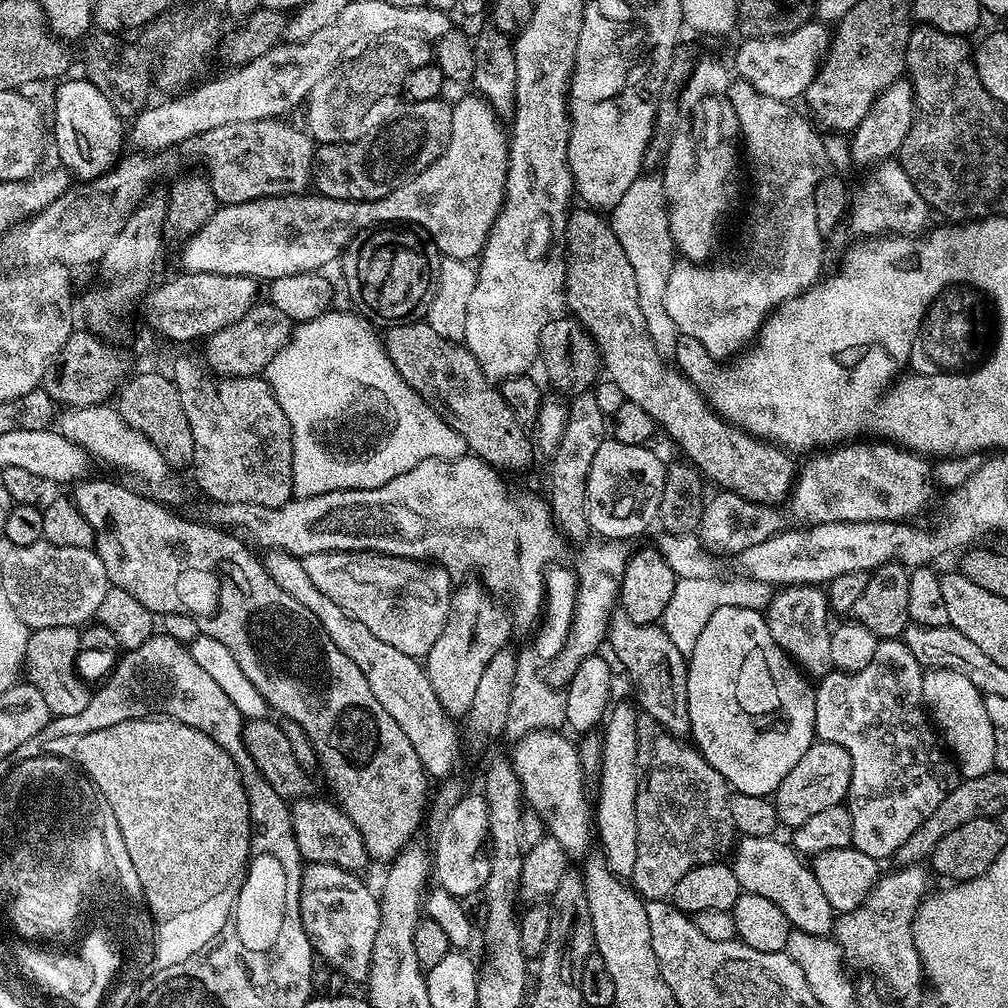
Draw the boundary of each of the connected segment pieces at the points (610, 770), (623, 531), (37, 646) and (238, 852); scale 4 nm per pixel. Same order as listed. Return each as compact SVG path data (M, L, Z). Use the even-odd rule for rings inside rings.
M613 703L607 709L602 721L600 745L600 793L594 796L594 832L598 837L598 848L608 869L615 876L631 877L634 860L638 849L638 818L636 817L636 799L638 798L638 782L640 772L636 768L638 758L638 730L636 722L638 712L631 703Z
M605 438L601 445L598 446L597 454L594 455L594 460L590 463L590 470L588 476L588 484L585 486L585 513L588 515L589 526L593 533L598 534L608 542L628 542L631 536L640 536L647 530L651 524L659 517L660 503L662 502L662 486L664 485L664 469L666 467L665 461L660 461L654 453L651 452L651 447L639 444L638 446L626 446L622 442L611 438Z
M50 626L35 629L29 635L24 668L27 683L42 694L42 699L53 716L69 716L86 710L90 688L76 673L76 656L80 652L80 628L70 626Z
M149 718L118 722L118 726L106 726L106 730L62 738L58 747L80 760L99 789L107 792L109 806L123 833L122 842L126 842L127 863L143 883L145 902L156 912L156 920L190 912L190 908L228 886L230 878L238 878L245 871L252 850L248 799L234 758L206 734L177 720Z

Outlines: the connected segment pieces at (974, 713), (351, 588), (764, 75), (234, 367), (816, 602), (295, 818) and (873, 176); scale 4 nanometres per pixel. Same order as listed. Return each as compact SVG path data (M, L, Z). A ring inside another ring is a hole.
M933 668L925 671L922 690L924 703L930 709L935 727L942 733L943 743L955 763L957 773L969 780L982 778L982 774L993 771L996 768L994 726L990 726L984 696L974 686L974 682L970 682L970 678L962 678L962 674L954 674L954 670Z
M319 552L306 554L301 564L310 582L322 594L326 594L330 602L334 602L348 616L362 622L362 626L366 626L374 638L382 638L382 642L394 646L394 650L402 650L402 654L427 657L430 646L434 646L434 642L438 642L438 634L442 634L442 626L446 626L454 583L448 570L439 564L387 556L384 552Z
M809 22L798 26L785 36L774 38L751 38L743 41L744 45L736 52L735 75L745 80L758 94L766 94L766 98L796 102L803 97L810 82L816 76L816 70L820 67L820 61L828 53L830 28L824 24Z
M257 302L242 318L203 341L203 363L218 376L260 376L274 354L291 338L293 327L292 319L271 303Z
M784 586L771 597L766 609L768 629L781 650L801 672L812 678L827 676L833 671L830 658L832 628L828 624L830 609L827 595L816 586Z
M314 796L300 797L291 803L291 826L303 861L313 864L334 864L348 871L360 872L370 857L358 828L348 815L331 801L316 800Z
M889 158L873 167L872 172L864 180L860 189L855 189L850 200L850 220L852 228L860 238L875 238L878 236L916 236L929 227L928 204L918 194L914 182L906 174L906 170L895 159Z

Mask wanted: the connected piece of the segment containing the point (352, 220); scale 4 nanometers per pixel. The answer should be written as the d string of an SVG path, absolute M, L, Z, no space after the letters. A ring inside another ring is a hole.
M471 94L472 96L464 96L460 101L452 104L452 125L450 126L450 138L448 144L444 148L444 153L436 159L433 164L426 166L426 170L422 170L418 175L411 176L403 184L397 186L396 189L390 190L382 198L376 201L354 201L354 200L335 200L334 198L324 195L297 194L294 196L267 196L261 200L251 200L250 202L242 202L241 204L226 204L217 207L216 212L208 219L204 225L198 229L194 235L187 237L183 241L184 249L180 252L180 260L183 271L197 272L198 274L234 274L235 276L250 276L257 282L269 282L278 278L286 278L287 275L302 275L304 272L319 273L324 270L327 264L332 264L341 259L344 255L344 249L359 232L366 232L369 228L383 226L385 224L407 224L415 226L432 241L435 251L441 257L449 256L450 258L458 258L459 260L475 261L477 257L484 251L484 243L488 241L490 230L494 226L494 222L498 218L500 208L504 204L504 187L506 186L506 174L508 173L508 136L506 128L502 125L501 117L479 94Z

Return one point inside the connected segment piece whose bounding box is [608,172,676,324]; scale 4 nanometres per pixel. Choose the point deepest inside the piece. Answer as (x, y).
(640, 221)

